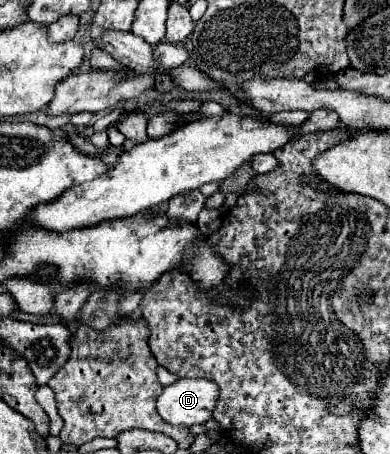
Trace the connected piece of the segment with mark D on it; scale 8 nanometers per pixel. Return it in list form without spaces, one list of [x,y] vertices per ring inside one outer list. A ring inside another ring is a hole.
[[[181,378],[163,388],[157,396],[157,410],[167,424],[205,424],[211,418],[217,394],[219,392],[211,380]]]

